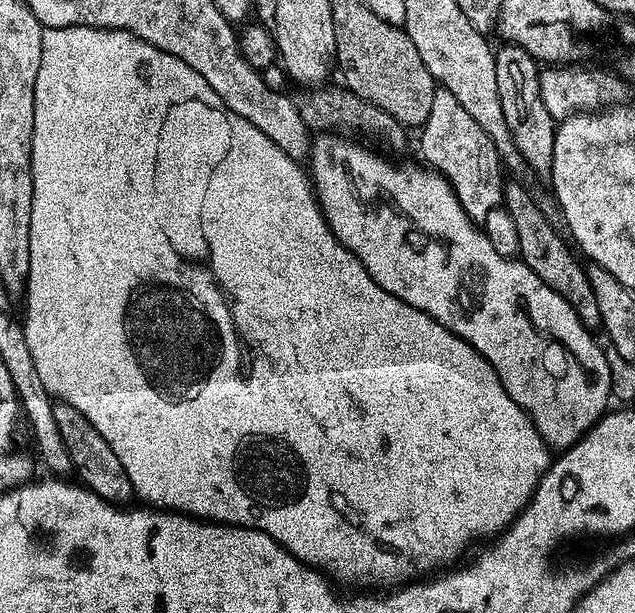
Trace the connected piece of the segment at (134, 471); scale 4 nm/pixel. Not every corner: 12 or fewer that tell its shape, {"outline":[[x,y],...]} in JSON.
{"outline":[[46,28],[24,336],[146,505],[401,586],[551,463],[298,161]]}

